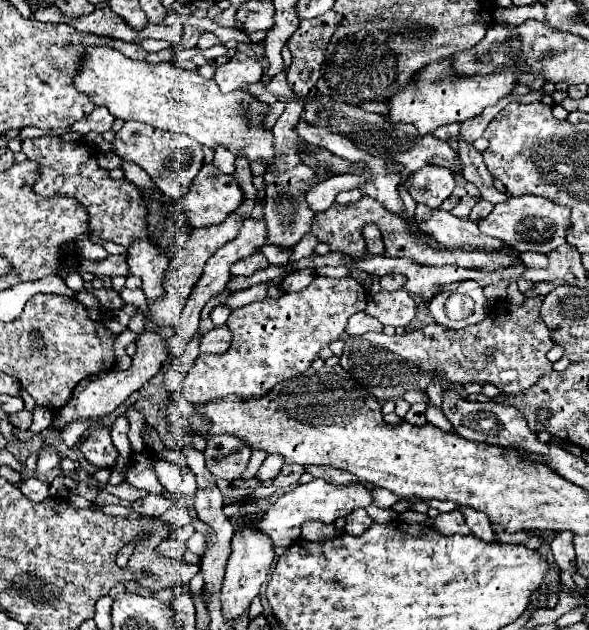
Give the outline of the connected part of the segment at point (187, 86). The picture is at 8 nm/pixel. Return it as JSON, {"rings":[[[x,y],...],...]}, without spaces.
{"rings":[[[86,48],[84,66],[74,78],[74,84],[80,92],[88,94],[96,106],[106,106],[112,116],[122,120],[138,120],[152,124],[160,130],[180,132],[202,146],[216,148],[222,144],[236,156],[242,156],[250,162],[270,164],[274,160],[274,132],[262,124],[252,124],[248,112],[258,112],[262,118],[270,114],[270,104],[256,100],[248,90],[220,92],[214,80],[206,80],[192,70],[178,68],[174,62],[148,64],[140,60],[126,58],[114,48]]]}

